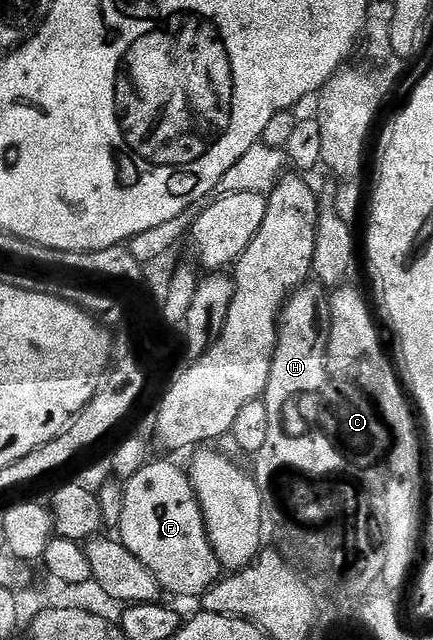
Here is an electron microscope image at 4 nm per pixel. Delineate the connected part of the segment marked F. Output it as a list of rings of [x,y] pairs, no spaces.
[[[148,461],[147,465],[137,472],[123,486],[125,508],[121,508],[121,520],[117,527],[118,541],[123,543],[141,564],[149,570],[157,580],[160,591],[180,594],[183,598],[202,596],[221,578],[221,567],[215,549],[207,535],[207,526],[203,522],[203,513],[199,501],[195,498],[195,489],[191,483],[188,471],[171,462]]]

